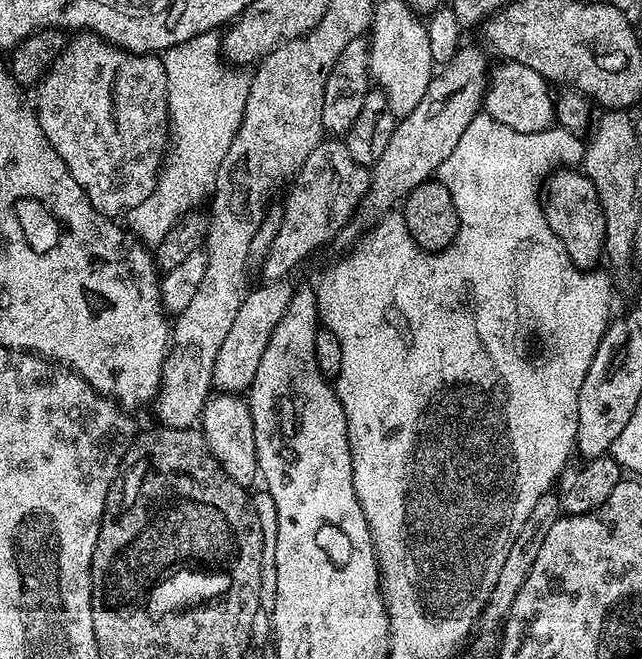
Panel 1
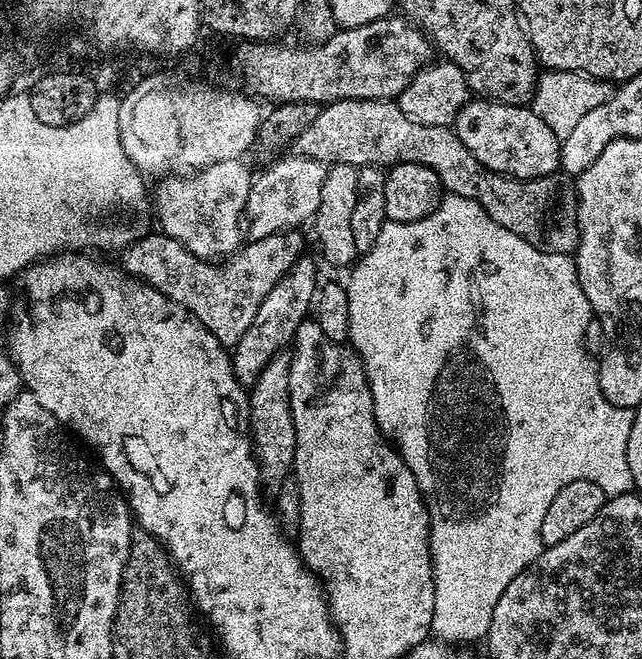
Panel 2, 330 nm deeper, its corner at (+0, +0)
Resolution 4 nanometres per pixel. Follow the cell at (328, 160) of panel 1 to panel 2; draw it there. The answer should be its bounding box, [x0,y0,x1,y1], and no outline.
[122,230,304,346]

